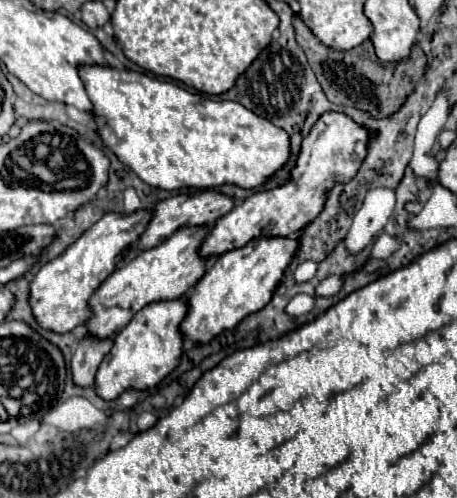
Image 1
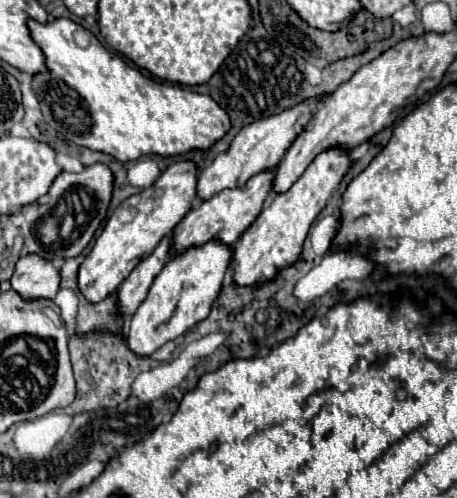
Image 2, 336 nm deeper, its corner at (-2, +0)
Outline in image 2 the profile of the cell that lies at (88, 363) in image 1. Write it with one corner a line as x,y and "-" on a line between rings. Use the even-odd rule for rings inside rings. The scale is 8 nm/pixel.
165,236
159,242
159,246
153,250
153,254
143,258
133,268
133,272
125,278
125,282
119,286
119,290
117,290
117,306
119,306
121,316
123,314
135,314
139,304
147,298
147,290
149,290
151,282
163,270
165,262
171,260
169,248
171,248
171,238

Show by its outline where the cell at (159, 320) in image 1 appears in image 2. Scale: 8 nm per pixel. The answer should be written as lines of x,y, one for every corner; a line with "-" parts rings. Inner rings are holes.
207,242
199,248
189,248
165,264
165,270
153,280
147,298
131,318
127,346
133,354
147,358
165,342
183,336
189,328
209,316
215,298
221,292
221,282
231,260
231,250
219,242

